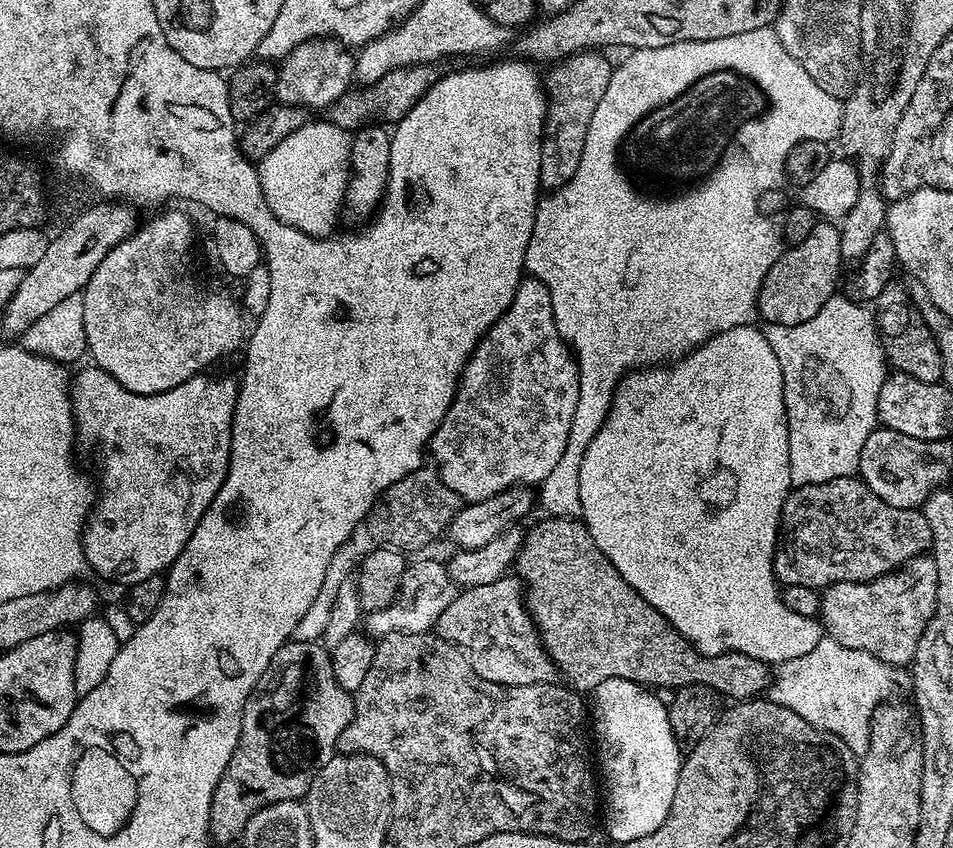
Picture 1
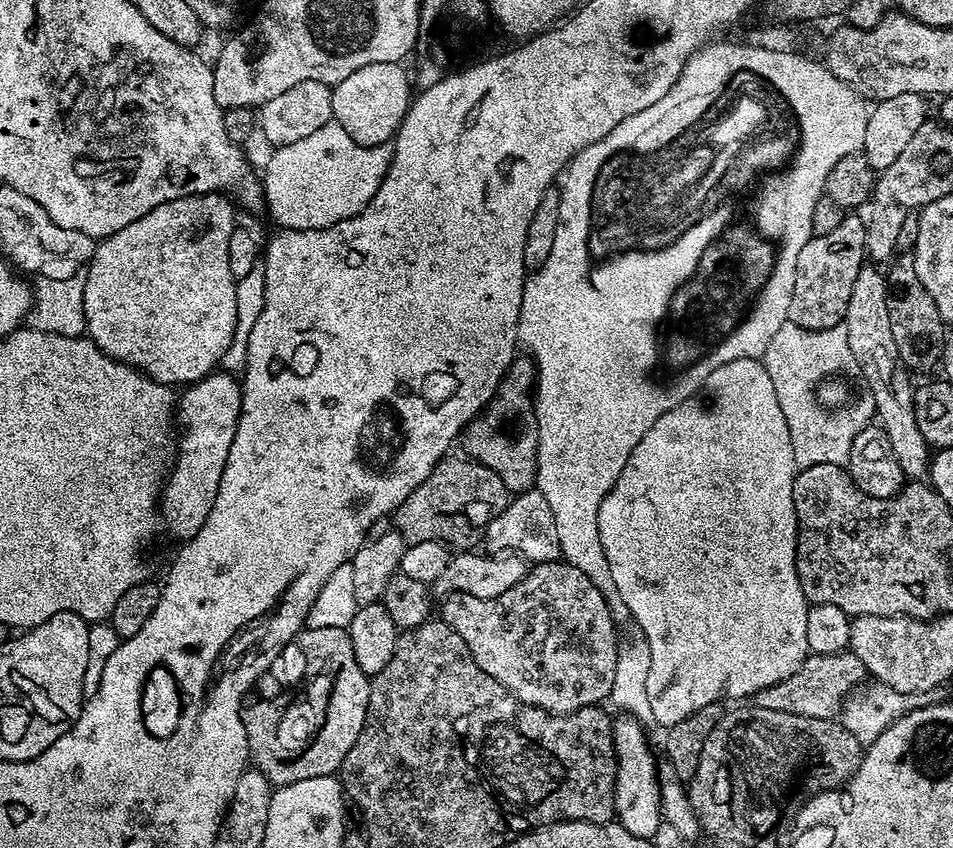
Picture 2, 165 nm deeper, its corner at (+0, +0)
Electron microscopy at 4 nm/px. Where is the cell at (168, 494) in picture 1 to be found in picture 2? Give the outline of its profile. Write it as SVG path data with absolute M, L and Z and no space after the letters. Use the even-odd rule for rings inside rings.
M228 370L213 371L195 384L187 385L183 389L184 397L181 395L178 400L178 451L162 489L162 520L180 542L202 530L202 522L206 522L214 498L218 498L218 486L240 417L242 384L232 376L235 375Z

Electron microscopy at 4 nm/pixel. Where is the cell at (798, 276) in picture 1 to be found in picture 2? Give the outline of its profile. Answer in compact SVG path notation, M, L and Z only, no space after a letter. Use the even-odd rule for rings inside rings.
M848 214L842 222L838 222L830 234L811 236L802 250L798 250L798 266L794 270L794 292L790 294L788 319L800 327L810 331L826 331L835 329L843 321L846 306L850 302L850 290L854 290L854 278L858 278L858 270L866 264L866 230L862 226L859 215Z

